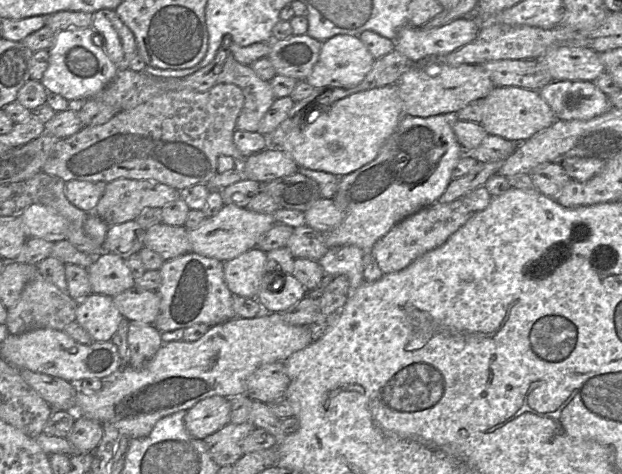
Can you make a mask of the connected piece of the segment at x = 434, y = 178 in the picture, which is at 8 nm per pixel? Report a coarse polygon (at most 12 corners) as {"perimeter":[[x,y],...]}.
{"perimeter":[[453,113],[403,115],[373,161],[340,177],[329,249],[366,253],[437,202],[466,154]]}

